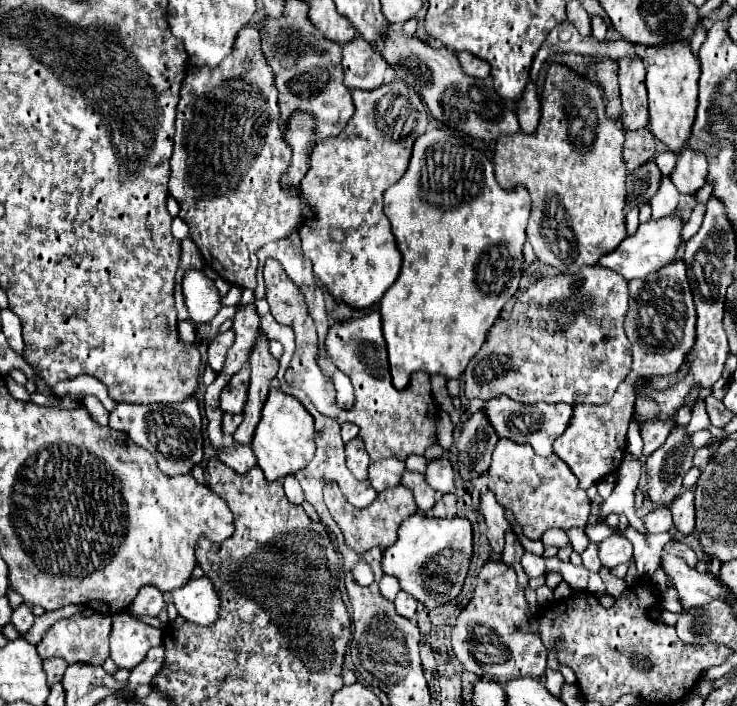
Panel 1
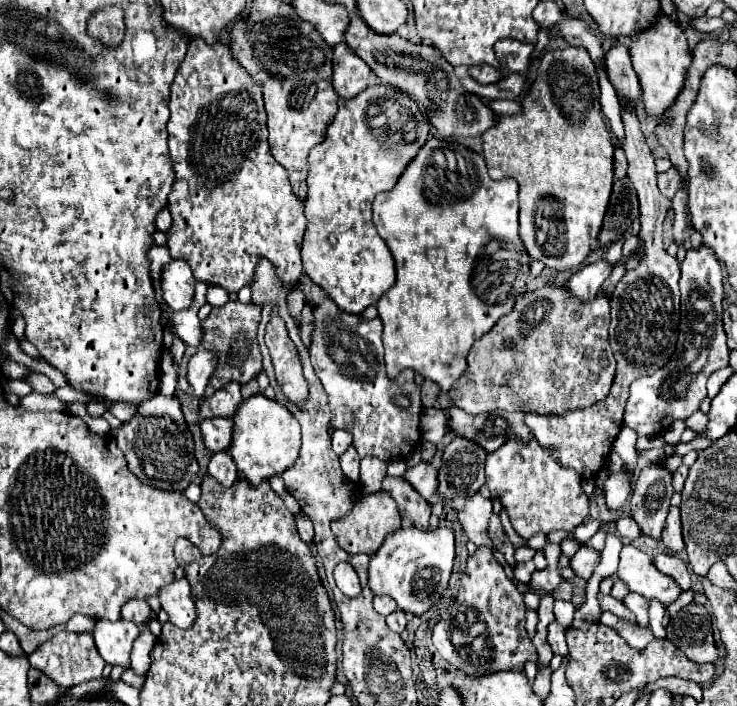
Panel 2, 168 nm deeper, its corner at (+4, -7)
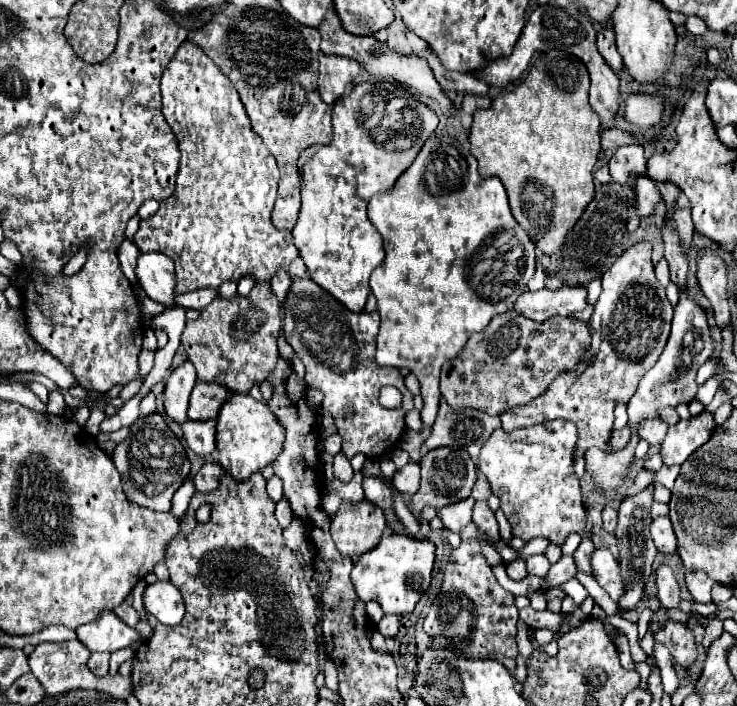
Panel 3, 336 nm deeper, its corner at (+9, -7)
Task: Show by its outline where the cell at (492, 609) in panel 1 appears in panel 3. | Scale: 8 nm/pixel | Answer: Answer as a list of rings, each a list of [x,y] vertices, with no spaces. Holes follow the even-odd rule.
[[[476,539],[462,541],[448,559],[444,583],[424,619],[424,631],[434,643],[442,649],[452,649],[458,657],[488,657],[502,661],[518,657],[516,623],[518,609],[514,605],[514,595],[496,581],[492,567],[482,555],[480,543]]]

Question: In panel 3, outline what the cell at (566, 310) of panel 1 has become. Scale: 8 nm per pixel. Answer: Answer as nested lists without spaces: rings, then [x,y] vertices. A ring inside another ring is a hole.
[[[510,309],[496,315],[484,331],[474,333],[456,361],[442,367],[440,393],[452,409],[478,409],[490,415],[500,415],[516,405],[528,405],[560,373],[580,365],[590,339],[592,329],[588,329],[588,321],[552,317],[538,323]]]

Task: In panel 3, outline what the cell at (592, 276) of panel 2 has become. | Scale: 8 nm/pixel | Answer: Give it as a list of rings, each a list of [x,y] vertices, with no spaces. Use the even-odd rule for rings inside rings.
[[[562,285],[558,289],[540,289],[536,293],[530,291],[522,293],[516,299],[514,309],[534,321],[546,321],[554,315],[568,317],[570,313],[584,311],[586,297],[588,297],[586,287]]]

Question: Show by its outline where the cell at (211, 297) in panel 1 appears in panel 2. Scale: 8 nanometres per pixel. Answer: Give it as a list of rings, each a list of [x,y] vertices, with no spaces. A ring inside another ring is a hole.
[[[175,259],[161,269],[161,291],[165,303],[175,311],[187,309],[191,305],[195,281],[185,261]]]

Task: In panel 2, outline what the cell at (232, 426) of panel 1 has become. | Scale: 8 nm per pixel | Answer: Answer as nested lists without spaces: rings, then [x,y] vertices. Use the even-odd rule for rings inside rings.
[[[215,417],[215,419],[203,419],[199,423],[203,443],[211,453],[219,453],[229,449],[231,433],[233,433],[233,421],[225,417]]]

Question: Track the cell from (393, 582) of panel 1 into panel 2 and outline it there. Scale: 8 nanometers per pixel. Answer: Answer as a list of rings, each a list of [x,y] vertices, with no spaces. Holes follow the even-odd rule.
[[[383,595],[383,597],[375,597],[373,605],[375,605],[375,611],[381,613],[381,615],[385,615],[385,617],[397,609],[395,601],[393,601],[391,597],[387,597],[387,595]]]

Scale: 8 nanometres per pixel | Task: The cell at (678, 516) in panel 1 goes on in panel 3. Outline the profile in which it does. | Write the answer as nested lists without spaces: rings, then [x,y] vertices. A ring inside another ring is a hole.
[[[656,517],[650,527],[650,535],[654,545],[660,553],[674,553],[676,551],[676,535],[672,531],[670,517]]]

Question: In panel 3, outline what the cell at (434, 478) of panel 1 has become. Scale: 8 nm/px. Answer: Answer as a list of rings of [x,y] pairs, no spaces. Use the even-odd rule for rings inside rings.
[[[410,461],[406,467],[398,469],[392,477],[392,485],[402,495],[416,493],[416,489],[420,489],[420,465],[416,461]]]

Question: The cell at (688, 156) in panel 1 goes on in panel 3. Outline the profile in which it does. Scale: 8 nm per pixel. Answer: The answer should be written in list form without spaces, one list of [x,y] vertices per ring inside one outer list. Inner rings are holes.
[[[638,177],[636,179],[636,201],[634,201],[638,217],[646,217],[646,215],[654,213],[654,209],[660,201],[662,201],[662,197],[660,197],[656,181],[652,181],[650,177]]]

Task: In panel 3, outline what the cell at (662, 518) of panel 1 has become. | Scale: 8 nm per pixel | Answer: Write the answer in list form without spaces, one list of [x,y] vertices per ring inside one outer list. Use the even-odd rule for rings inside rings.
[[[604,507],[602,511],[602,521],[604,521],[604,529],[614,535],[616,533],[616,509],[612,507]]]

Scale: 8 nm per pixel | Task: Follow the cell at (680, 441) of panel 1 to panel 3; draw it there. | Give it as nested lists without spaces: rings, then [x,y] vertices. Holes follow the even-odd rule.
[[[654,485],[644,487],[638,495],[634,497],[626,497],[620,503],[618,509],[618,527],[616,527],[616,539],[618,539],[618,549],[620,549],[620,569],[622,569],[622,577],[626,583],[626,595],[618,601],[618,605],[622,609],[634,609],[636,603],[642,599],[644,595],[644,585],[648,575],[652,573],[652,563],[656,557],[656,547],[654,541],[650,537],[650,507],[654,503]]]

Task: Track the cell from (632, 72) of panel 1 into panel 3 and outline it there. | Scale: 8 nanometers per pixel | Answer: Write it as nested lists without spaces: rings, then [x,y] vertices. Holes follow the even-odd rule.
[[[606,29],[606,31],[600,31],[598,33],[598,39],[596,39],[596,45],[598,45],[598,51],[600,55],[604,57],[604,61],[610,65],[612,71],[620,73],[622,71],[622,57],[616,49],[616,39],[614,39],[614,31]]]

